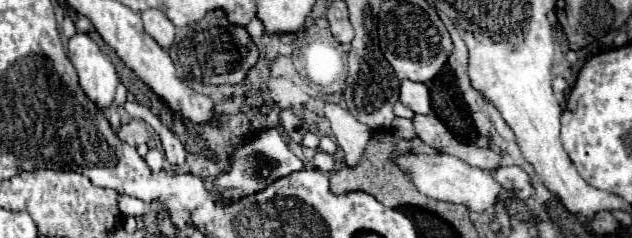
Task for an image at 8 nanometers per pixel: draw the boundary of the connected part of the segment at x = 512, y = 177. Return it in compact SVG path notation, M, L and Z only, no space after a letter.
M501 166L493 174L495 174L497 182L503 184L503 192L499 196L501 200L505 200L504 198L509 194L515 194L517 198L525 200L527 196L531 196L535 192L527 172L523 168L519 168L519 166Z

